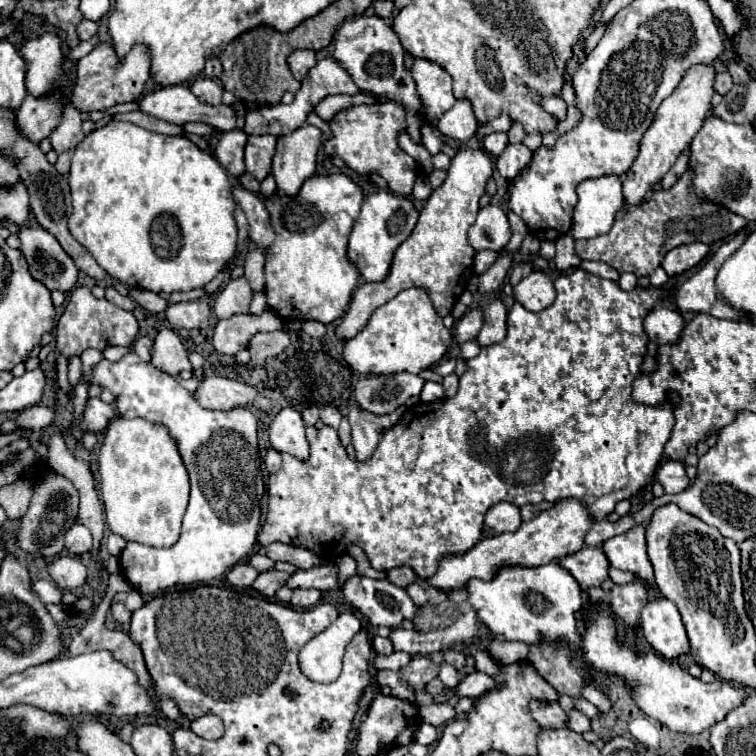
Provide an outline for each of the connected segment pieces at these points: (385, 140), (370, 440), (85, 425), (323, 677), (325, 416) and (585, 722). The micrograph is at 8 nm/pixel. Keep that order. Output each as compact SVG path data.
M375 103L375 105L353 105L347 111L337 113L331 119L333 137L325 143L325 153L329 157L339 157L361 175L381 175L393 193L411 195L413 185L419 177L419 167L413 157L409 157L397 143L401 131L405 131L405 111L393 103Z
M357 405L351 407L347 419L353 429L353 447L359 461L369 459L369 455L377 449L381 435L401 419L406 409L407 407L402 405L393 413L378 416L361 411Z
M99 397L89 399L85 415L83 415L81 429L99 433L99 431L103 431L109 425L109 419L113 419L113 417L115 417L115 407L113 405L101 401Z
M345 611L321 635L313 637L299 651L301 671L319 683L331 683L341 673L341 657L349 639L361 629L359 619Z
M327 405L327 407L321 411L321 421L323 421L325 425L337 429L337 427L339 427L339 421L341 421L341 413L339 413L339 409L333 407L333 405Z
M573 709L569 713L569 729L577 731L577 733L587 733L587 731L591 731L591 721L581 711Z

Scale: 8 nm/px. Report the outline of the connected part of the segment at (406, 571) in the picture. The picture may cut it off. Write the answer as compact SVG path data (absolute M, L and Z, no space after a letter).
M395 567L395 569L387 571L387 581L391 581L397 587L407 587L409 583L417 581L417 575L409 567Z

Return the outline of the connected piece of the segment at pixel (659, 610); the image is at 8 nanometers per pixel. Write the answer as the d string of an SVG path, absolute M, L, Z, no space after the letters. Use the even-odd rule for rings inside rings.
M651 599L641 611L641 631L651 647L667 661L689 653L689 641L677 607L665 599Z

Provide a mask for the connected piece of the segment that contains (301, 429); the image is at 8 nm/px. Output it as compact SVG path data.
M281 409L269 429L271 447L279 453L289 453L301 461L309 457L309 443L305 439L305 423L295 409Z

